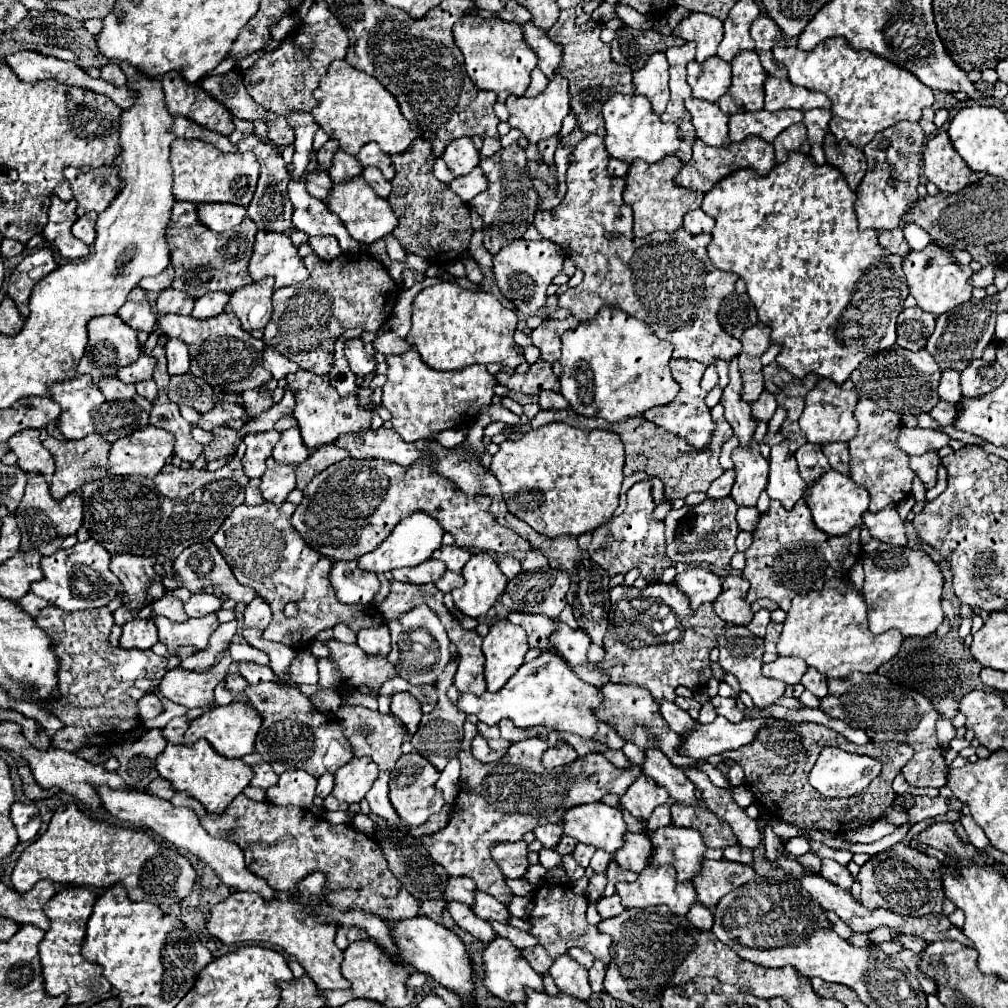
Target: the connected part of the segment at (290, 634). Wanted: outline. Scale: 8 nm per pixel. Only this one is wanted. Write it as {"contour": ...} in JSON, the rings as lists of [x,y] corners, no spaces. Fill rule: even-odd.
{"contour":[[[288,501],[282,505],[262,503],[258,507],[240,505],[212,537],[212,543],[220,549],[238,583],[256,589],[258,597],[270,605],[274,617],[266,627],[264,637],[284,643],[294,651],[306,651],[316,633],[332,629],[336,623],[346,623],[352,631],[382,625],[382,613],[374,605],[342,605],[336,599],[334,589],[328,583],[328,571],[332,569],[334,561],[326,559],[304,543],[290,523],[294,511],[296,505]],[[286,603],[298,605],[296,617],[284,615]]]}

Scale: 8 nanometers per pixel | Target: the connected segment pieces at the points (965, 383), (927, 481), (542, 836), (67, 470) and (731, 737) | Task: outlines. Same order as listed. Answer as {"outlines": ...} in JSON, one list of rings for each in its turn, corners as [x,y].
{"outlines":[[[[976,359],[962,371],[962,395],[970,399],[982,397],[1000,387],[1002,381],[1004,371],[998,363],[986,363],[982,359]]],[[[928,453],[928,455],[920,455],[920,457],[910,457],[910,469],[914,471],[914,475],[924,483],[924,489],[932,489],[936,485],[936,471],[940,465],[940,457],[938,453]]],[[[556,823],[556,825],[542,825],[542,827],[536,827],[534,833],[536,833],[536,839],[542,841],[544,847],[548,847],[548,849],[556,847],[558,841],[560,841],[560,837],[564,835],[560,823]]],[[[88,435],[80,441],[68,441],[68,439],[56,439],[56,437],[46,437],[44,447],[54,455],[56,459],[56,473],[52,475],[50,483],[50,493],[54,499],[64,499],[66,493],[78,491],[84,483],[98,481],[108,475],[108,453],[110,453],[110,443],[102,435]]],[[[716,717],[712,723],[698,723],[694,731],[682,735],[682,751],[690,759],[708,759],[710,755],[738,749],[752,743],[756,731],[768,725],[770,719],[742,719],[740,723],[730,723],[726,717]]]]}

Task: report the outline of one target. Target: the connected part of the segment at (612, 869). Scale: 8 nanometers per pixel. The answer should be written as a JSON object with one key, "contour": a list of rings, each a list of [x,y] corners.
{"contour":[[[612,861],[610,867],[606,869],[606,877],[608,877],[608,885],[604,889],[604,897],[610,897],[610,895],[614,895],[614,885],[618,881],[634,881],[638,875],[630,873],[630,871],[624,871],[616,861]]]}

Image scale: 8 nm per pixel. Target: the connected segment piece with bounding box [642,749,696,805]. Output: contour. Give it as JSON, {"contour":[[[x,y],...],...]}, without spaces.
{"contour":[[[658,749],[644,753],[646,753],[646,761],[642,763],[644,775],[652,775],[652,779],[660,787],[664,787],[674,801],[682,805],[696,805],[694,785],[680,767],[674,767],[670,759],[666,759],[666,755],[662,755],[662,751]]]}

